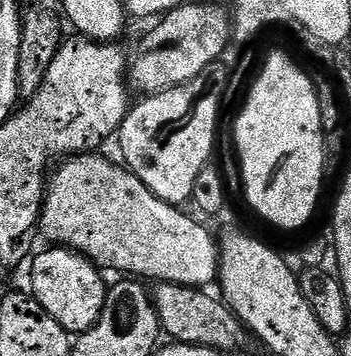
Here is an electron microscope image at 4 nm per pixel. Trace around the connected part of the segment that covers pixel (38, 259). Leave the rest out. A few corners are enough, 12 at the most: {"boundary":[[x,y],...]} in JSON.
{"boundary":[[40,249],[30,293],[72,336],[97,324],[108,283],[74,250]]}

